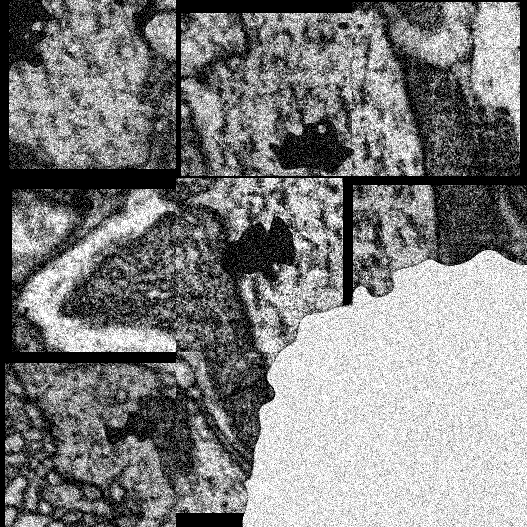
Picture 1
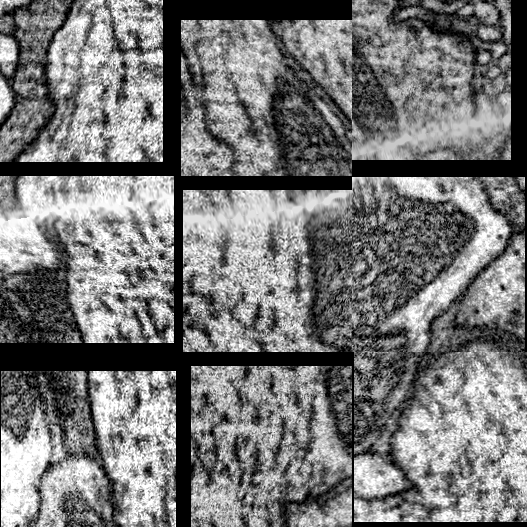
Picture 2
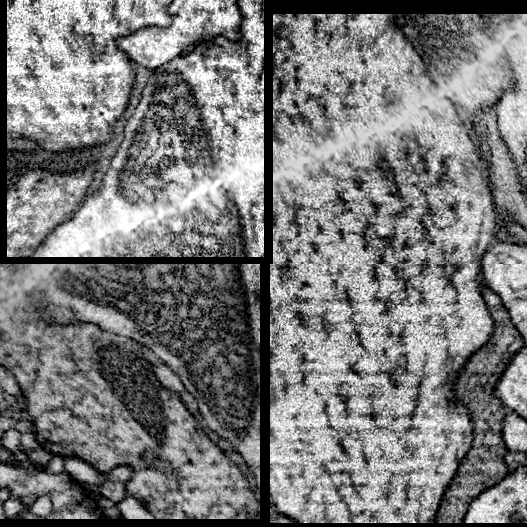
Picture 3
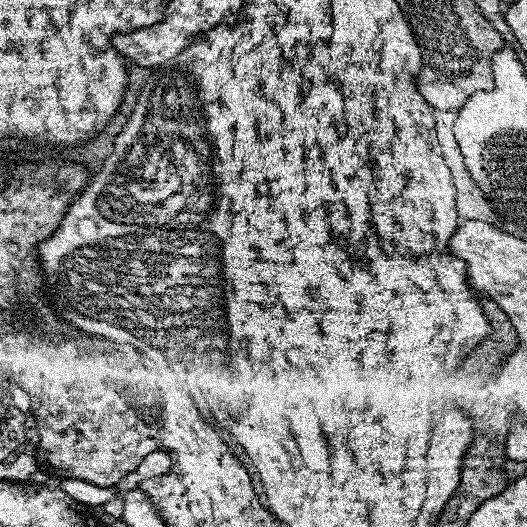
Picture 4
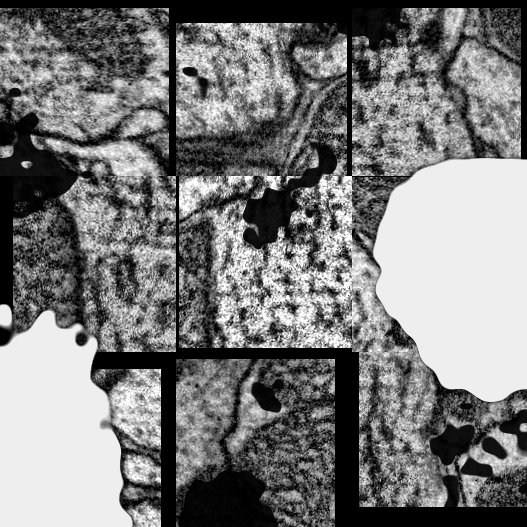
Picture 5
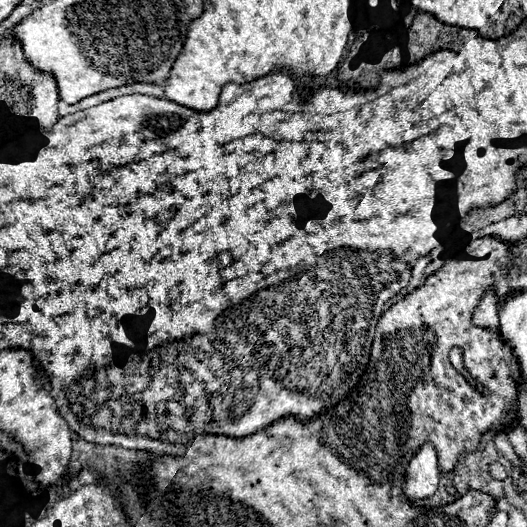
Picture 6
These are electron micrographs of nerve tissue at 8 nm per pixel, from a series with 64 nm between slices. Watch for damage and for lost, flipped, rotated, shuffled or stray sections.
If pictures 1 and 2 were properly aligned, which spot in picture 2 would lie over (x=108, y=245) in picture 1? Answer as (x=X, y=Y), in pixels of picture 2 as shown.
(x=440, y=280)

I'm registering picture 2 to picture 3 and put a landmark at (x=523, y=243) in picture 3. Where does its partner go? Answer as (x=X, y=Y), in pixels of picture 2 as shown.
(x=30, y=282)

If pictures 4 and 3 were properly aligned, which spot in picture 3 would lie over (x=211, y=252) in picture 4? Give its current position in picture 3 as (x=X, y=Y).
(x=232, y=224)

